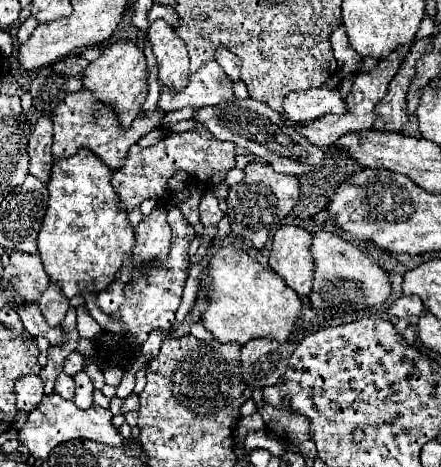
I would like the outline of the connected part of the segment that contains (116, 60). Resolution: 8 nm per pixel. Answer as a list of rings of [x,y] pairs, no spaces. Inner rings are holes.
[[[115,42],[107,46],[95,62],[89,64],[85,70],[83,86],[95,94],[99,102],[111,106],[117,114],[117,120],[123,128],[129,128],[131,122],[137,118],[137,112],[147,96],[147,64],[143,52],[131,42]]]

